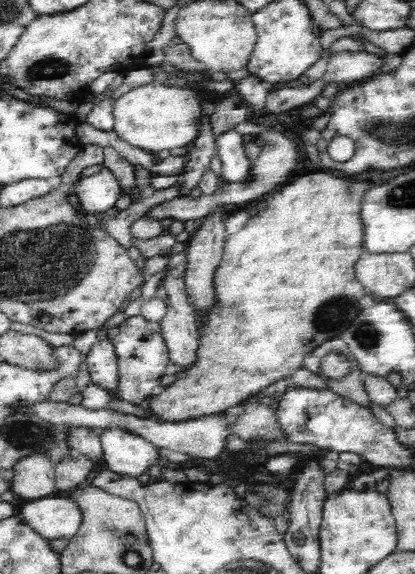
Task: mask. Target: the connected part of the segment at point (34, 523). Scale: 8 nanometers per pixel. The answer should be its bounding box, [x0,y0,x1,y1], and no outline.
[18,495,81,541]

